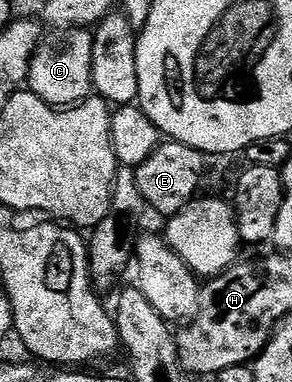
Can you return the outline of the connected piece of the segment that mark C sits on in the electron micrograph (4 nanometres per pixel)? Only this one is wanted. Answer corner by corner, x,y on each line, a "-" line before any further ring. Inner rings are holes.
86,27
65,28
42,41
31,55
29,91
53,108
70,108
92,95
93,35

